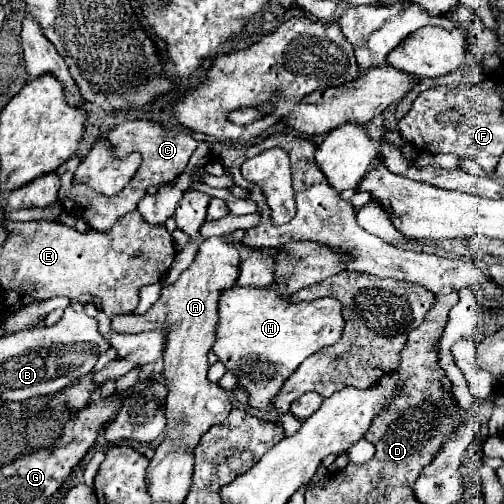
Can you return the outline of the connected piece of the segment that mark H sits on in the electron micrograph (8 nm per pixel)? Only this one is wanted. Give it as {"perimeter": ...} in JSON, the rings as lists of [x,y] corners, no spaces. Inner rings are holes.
{"perimeter":[[[276,282],[268,288],[232,286],[220,296],[218,340],[212,350],[246,390],[250,408],[272,414],[282,424],[286,436],[292,436],[302,422],[290,412],[278,412],[274,398],[282,390],[284,380],[288,380],[306,358],[338,342],[344,326],[342,302],[336,298],[292,302],[290,296],[280,296]],[[244,376],[252,384],[244,384]]]}

